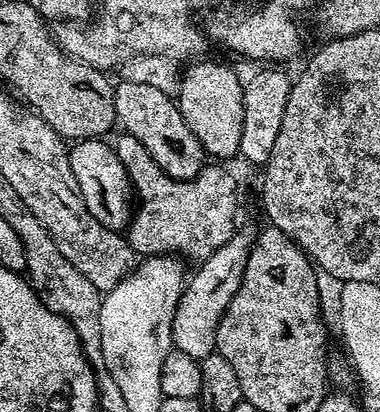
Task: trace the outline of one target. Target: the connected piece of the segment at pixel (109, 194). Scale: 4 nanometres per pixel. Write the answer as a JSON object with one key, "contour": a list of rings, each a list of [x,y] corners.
{"contour":[[[103,138],[73,142],[68,153],[68,164],[74,173],[76,190],[88,212],[111,231],[123,232],[134,214],[134,188],[115,150],[104,142]]]}

